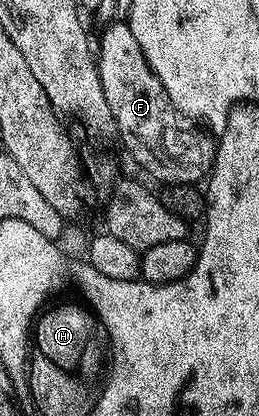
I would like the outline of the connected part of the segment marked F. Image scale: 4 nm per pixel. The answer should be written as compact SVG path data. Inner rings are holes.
M118 21L108 24L106 31L101 35L101 44L96 44L97 72L101 75L103 93L107 97L107 105L111 109L116 134L121 134L127 150L133 154L137 163L145 167L157 167L153 175L165 185L197 185L208 176L213 169L213 153L215 150L212 142L205 140L206 130L201 128L194 120L186 118L175 109L174 103L167 96L163 83L159 81L149 62L143 55L141 43L137 42L131 33L128 22Z

